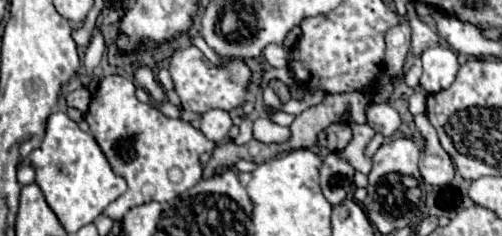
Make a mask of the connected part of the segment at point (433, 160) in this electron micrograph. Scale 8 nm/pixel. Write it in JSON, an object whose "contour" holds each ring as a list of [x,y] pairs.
{"contour":[[[419,113],[415,116],[415,125],[425,140],[425,147],[419,161],[419,171],[425,183],[447,185],[455,175],[455,167],[451,163],[451,157],[441,147],[437,131],[429,122],[427,113]]]}

